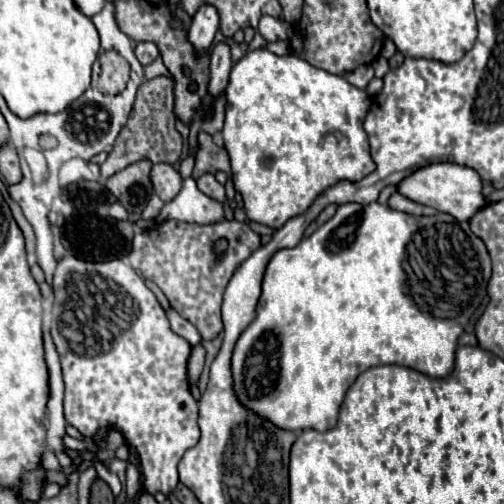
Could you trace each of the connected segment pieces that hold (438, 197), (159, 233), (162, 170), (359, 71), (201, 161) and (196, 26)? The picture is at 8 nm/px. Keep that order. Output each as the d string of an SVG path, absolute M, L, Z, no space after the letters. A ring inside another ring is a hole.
M450 162L430 164L426 168L416 170L412 176L408 176L398 184L398 192L418 204L436 208L438 212L452 214L456 220L464 220L464 222L468 222L480 208L486 206L484 194L482 194L482 180L478 172L468 166L458 166Z
M164 220L158 228L140 232L134 236L132 252L128 254L130 266L152 280L168 298L170 306L186 320L190 320L202 340L214 340L222 332L220 304L226 284L234 270L260 246L260 236L250 230L248 224L236 220L222 220L210 226L186 224L176 220ZM226 238L228 252L220 258L214 252L214 242Z
M154 164L152 166L152 184L154 184L154 192L164 202L170 202L176 198L176 194L182 188L182 176L170 164Z
M358 66L356 70L346 74L346 80L350 84L354 84L356 88L360 88L360 90L366 90L366 86L372 78L374 78L374 68L372 66Z
M198 132L198 152L194 158L194 178L210 172L214 174L216 170L230 172L230 162L228 162L228 152L222 146L216 146L212 136L206 132Z
M202 4L196 14L192 16L192 26L188 32L190 42L194 44L198 54L204 54L210 50L214 34L218 30L218 12L212 4Z

